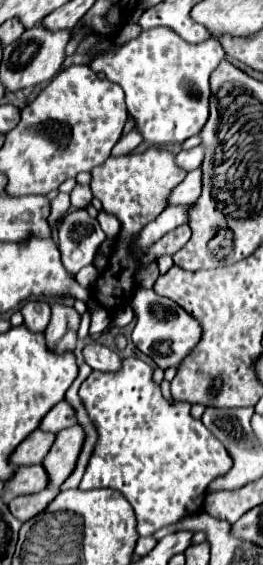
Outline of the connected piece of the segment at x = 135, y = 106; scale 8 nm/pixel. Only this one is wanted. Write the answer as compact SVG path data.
M148 29L126 45L98 55L90 67L96 73L106 73L112 83L118 83L126 93L128 113L146 141L164 145L172 141L186 141L198 135L208 121L210 107L210 73L224 59L224 49L212 37L204 43L192 45L180 39L172 29Z

